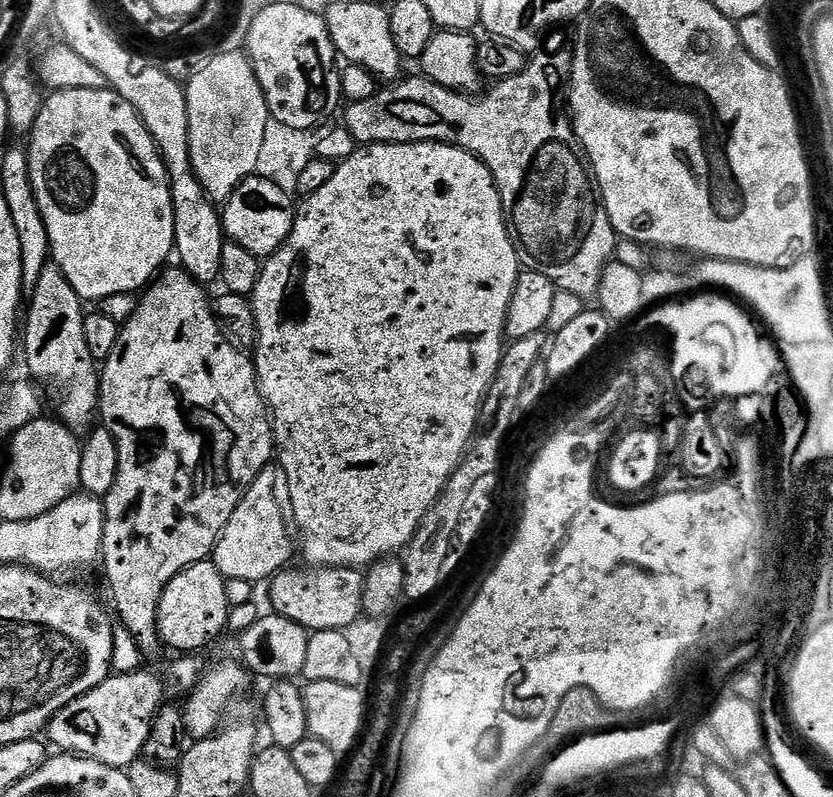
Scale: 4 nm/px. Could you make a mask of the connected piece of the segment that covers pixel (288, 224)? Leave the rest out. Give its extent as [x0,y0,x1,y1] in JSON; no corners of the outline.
[222,174,294,258]

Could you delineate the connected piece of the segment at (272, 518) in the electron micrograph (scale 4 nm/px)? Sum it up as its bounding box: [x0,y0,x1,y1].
[210,474,294,581]

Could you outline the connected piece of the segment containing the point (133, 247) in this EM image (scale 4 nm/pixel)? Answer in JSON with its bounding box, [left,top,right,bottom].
[26,88,174,302]

